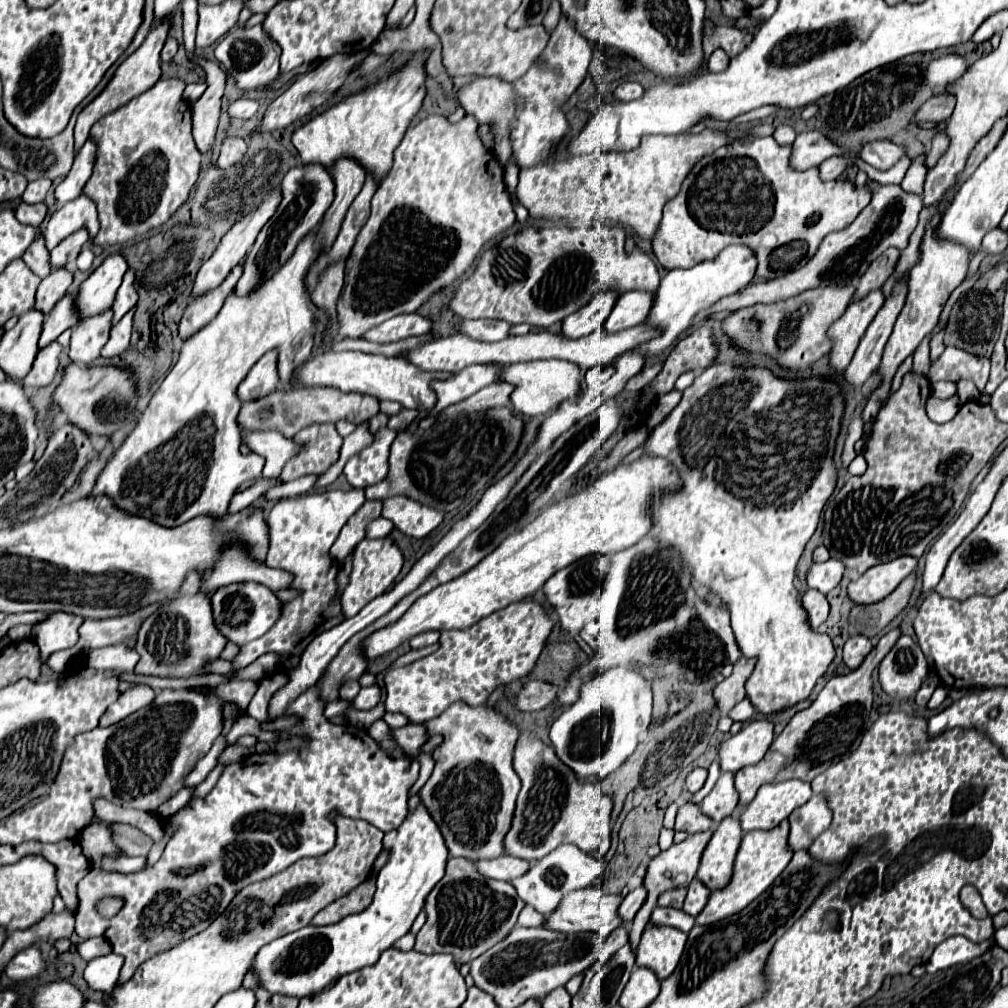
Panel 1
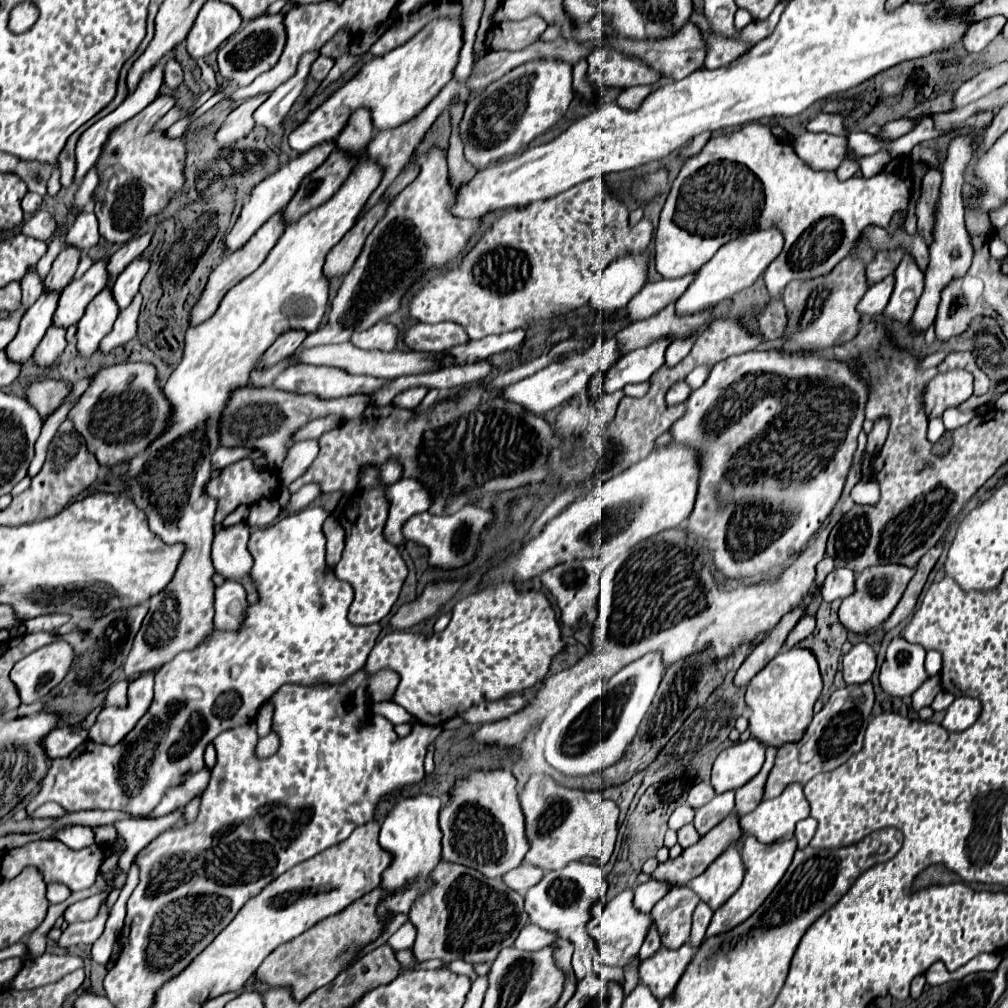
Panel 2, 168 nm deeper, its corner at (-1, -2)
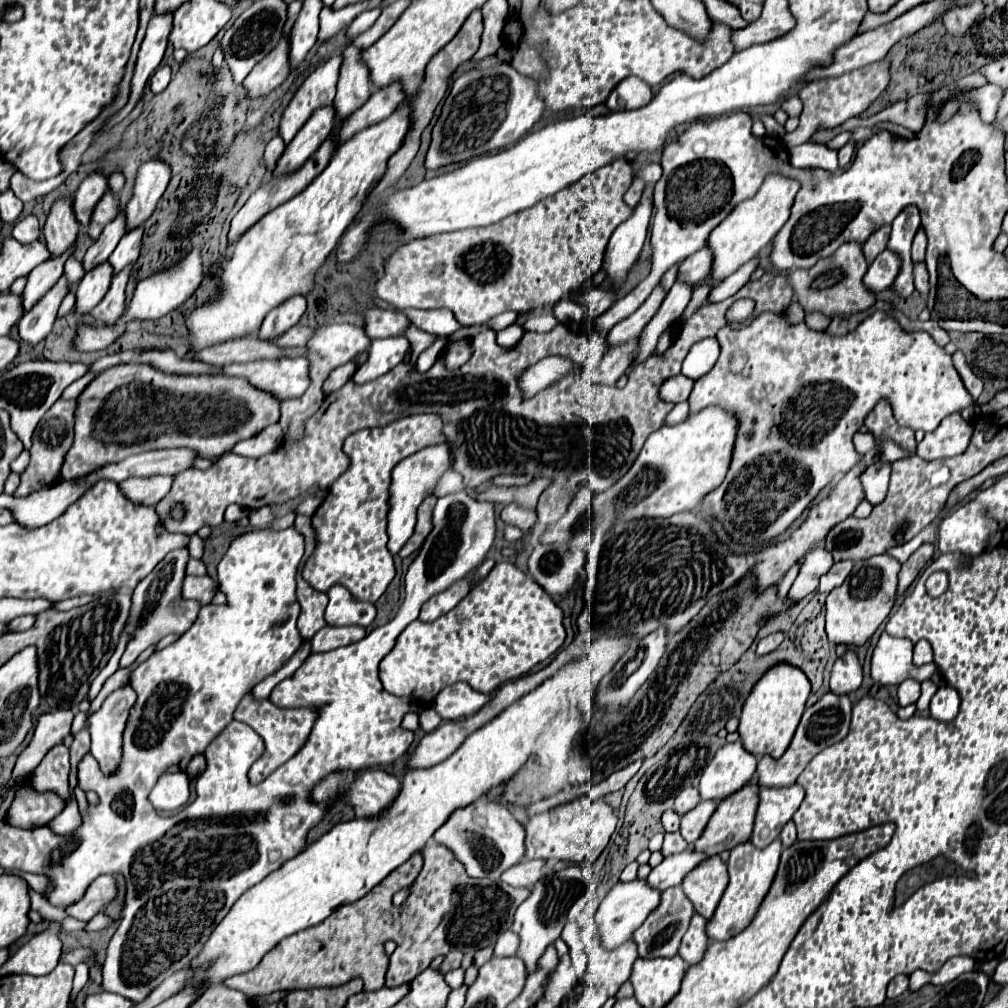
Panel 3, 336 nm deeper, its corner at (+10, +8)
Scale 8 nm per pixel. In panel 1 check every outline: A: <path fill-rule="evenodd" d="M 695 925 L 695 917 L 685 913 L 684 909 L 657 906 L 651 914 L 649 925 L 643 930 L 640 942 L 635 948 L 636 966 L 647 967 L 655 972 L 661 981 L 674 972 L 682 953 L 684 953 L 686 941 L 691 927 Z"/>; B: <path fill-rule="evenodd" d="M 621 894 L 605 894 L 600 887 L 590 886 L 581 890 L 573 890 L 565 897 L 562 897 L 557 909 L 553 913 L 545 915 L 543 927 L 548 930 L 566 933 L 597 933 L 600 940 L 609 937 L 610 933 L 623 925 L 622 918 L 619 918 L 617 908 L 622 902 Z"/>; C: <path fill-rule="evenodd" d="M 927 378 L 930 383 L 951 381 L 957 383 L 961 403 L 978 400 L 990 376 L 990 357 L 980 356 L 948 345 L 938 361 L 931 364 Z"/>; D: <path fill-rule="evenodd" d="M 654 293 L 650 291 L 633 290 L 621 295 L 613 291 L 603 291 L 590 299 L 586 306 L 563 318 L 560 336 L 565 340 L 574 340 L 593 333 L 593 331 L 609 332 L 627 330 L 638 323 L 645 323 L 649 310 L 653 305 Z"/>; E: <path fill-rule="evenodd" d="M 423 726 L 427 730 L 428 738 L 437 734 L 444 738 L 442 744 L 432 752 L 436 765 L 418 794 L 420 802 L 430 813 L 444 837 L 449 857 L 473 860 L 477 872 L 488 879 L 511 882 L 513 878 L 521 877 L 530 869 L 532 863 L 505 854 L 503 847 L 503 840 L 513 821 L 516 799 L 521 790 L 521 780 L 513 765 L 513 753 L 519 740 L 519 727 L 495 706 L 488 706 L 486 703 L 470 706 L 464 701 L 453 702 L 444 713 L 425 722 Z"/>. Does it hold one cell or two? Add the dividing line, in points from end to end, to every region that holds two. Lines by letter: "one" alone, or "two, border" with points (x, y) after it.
A: two, border (650, 924), (671, 925), (678, 927), (686, 933)
B: one
C: two, border (957, 383), (962, 378), (968, 378), (981, 392)
D: two, border (619, 295), (608, 316), (601, 324), (600, 330)
E: two, border (504, 854), (489, 858), (474, 861)

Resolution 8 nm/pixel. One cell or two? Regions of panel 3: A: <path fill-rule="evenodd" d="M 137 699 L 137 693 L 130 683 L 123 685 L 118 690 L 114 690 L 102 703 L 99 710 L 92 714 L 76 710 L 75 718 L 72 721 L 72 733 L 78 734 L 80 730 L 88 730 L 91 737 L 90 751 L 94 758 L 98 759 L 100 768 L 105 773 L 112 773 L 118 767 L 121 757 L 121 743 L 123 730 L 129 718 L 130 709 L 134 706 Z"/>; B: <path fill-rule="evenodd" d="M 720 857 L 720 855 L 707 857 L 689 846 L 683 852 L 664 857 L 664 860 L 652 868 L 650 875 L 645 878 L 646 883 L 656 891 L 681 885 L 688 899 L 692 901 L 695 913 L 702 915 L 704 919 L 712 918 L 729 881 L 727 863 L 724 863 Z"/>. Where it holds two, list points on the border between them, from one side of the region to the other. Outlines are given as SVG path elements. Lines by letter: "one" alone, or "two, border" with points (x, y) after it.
A: one
B: two, border (707, 857), (702, 859), (681, 879), (681, 884)

